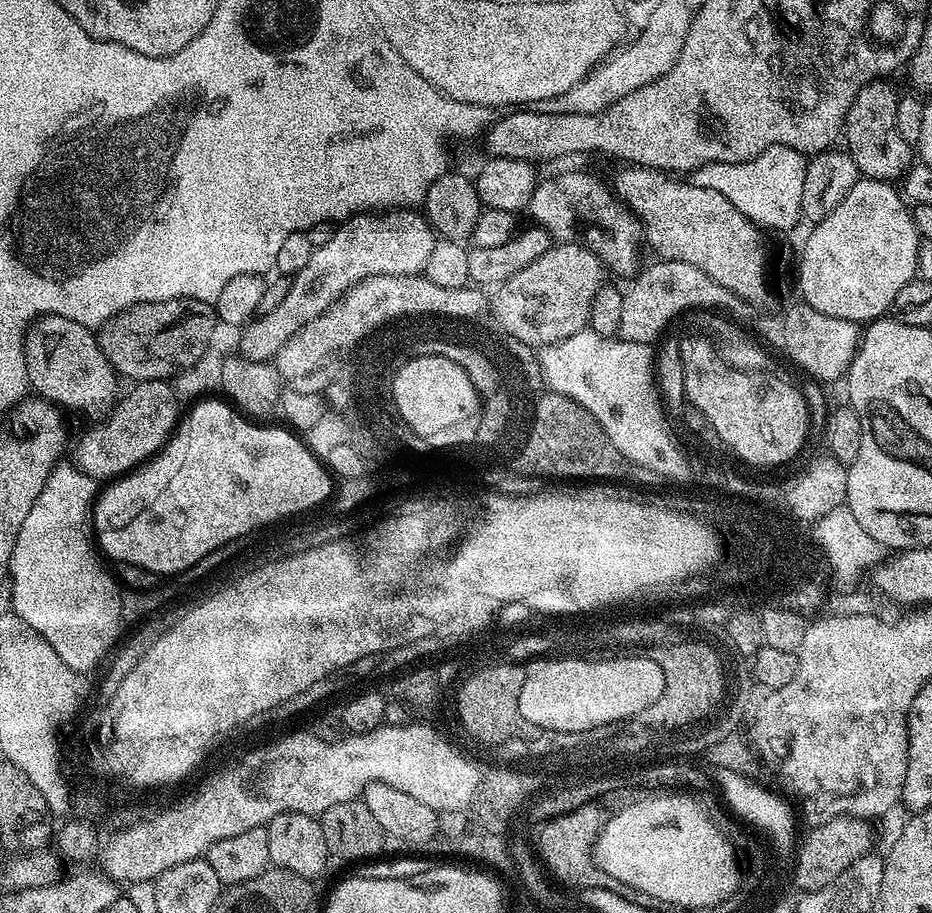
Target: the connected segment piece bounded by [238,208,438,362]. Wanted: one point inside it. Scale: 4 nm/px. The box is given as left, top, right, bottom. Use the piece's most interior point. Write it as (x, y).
(400, 242)

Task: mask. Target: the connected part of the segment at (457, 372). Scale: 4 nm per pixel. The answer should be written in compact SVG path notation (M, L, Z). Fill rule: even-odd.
M439 355L420 357L416 364L408 363L405 373L400 374L400 380L393 386L393 396L404 422L416 434L422 432L430 434L436 428L448 428L455 426L457 422L466 422L473 419L482 408L482 397L476 391L474 382L467 376L466 370L457 362Z

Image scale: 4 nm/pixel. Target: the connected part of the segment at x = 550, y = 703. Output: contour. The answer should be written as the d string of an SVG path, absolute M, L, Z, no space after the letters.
M625 655L600 661L553 660L553 664L529 675L522 686L522 718L533 729L572 732L600 728L614 722L616 716L642 714L662 698L662 668L651 655Z

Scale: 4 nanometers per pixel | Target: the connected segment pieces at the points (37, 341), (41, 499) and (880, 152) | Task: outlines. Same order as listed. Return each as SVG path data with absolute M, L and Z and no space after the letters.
M42 316L29 327L28 334L24 338L24 357L28 367L28 379L39 399L50 401L68 414L81 412L82 415L89 416L92 422L103 421L116 408L118 397L121 395L122 380L116 367L108 361L93 329L78 322L70 322L61 316Z
M75 463L57 464L47 486L34 502L32 515L22 522L22 530L18 530L10 565L11 611L24 618L58 652L63 662L79 674L88 674L108 651L107 656L113 651L112 643L119 638L122 625L122 592L116 589L114 576L112 581L111 574L96 561L98 552L94 547L90 521L94 516L97 495L98 481L95 477L87 476Z
M884 78L873 80L861 90L853 102L846 125L846 151L854 158L861 177L896 182L912 167L914 148L898 132L897 103L900 101L901 93L895 92L888 83L889 81Z

